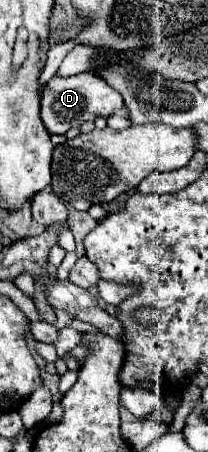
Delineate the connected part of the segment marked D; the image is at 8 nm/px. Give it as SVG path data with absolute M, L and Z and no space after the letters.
M77 73L71 77L53 75L41 91L41 119L49 133L63 135L71 127L81 127L85 121L95 121L97 117L109 117L119 109L123 109L121 95L95 73Z

